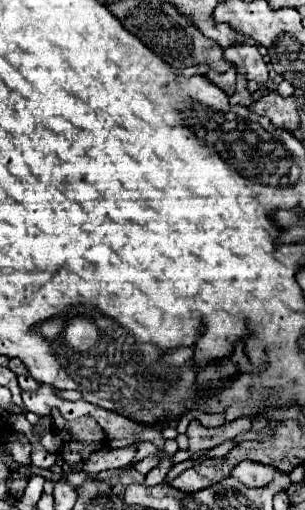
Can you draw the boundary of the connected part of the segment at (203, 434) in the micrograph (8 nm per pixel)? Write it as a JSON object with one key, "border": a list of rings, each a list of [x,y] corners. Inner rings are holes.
{"border":[[[243,417],[243,419],[237,419],[233,423],[225,423],[221,427],[207,429],[197,419],[193,419],[186,431],[186,435],[189,437],[189,451],[179,451],[179,458],[172,458],[173,466],[189,459],[197,451],[211,449],[211,447],[217,447],[217,445],[221,445],[225,441],[235,439],[239,433],[249,431],[251,425],[253,423],[247,417]]]}

